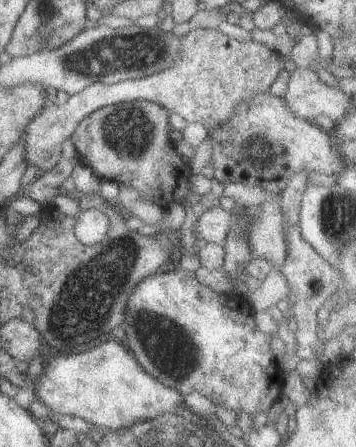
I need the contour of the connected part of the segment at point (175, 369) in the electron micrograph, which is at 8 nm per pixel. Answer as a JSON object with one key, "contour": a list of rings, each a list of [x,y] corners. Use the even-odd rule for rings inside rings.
{"contour":[[[166,266],[139,280],[125,302],[127,312],[123,312],[123,330],[127,346],[139,366],[161,384],[179,390],[181,395],[195,391],[213,404],[221,404],[236,412],[237,417],[246,413],[253,418],[261,412],[267,412],[279,398],[279,376],[269,350],[271,336],[257,330],[253,313],[247,312],[251,306],[244,298],[240,299],[234,292],[217,294],[199,284],[193,271]],[[181,326],[183,332],[187,332],[183,340],[177,334],[181,332]]]}

